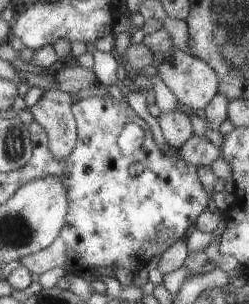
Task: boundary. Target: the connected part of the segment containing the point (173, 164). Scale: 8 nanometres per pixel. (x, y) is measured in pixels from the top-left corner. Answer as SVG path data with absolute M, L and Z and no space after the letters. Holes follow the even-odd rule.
M92 96L80 99L71 105L77 133L72 151L64 159L64 165L57 177L65 187L67 203L63 224L58 235L44 249L24 256L18 261L32 274L37 276L48 269L60 267L67 274L83 275L89 268L124 267L124 271L136 272L148 263L153 255L160 255L170 245L183 240L183 235L190 225L207 210L210 193L200 185L196 167L187 163L175 149L163 152L155 142L151 129L130 108L123 99ZM136 123L143 131L143 142L139 149L124 156L116 144L116 136L124 125ZM131 163L142 163L142 172L136 177L128 175Z

